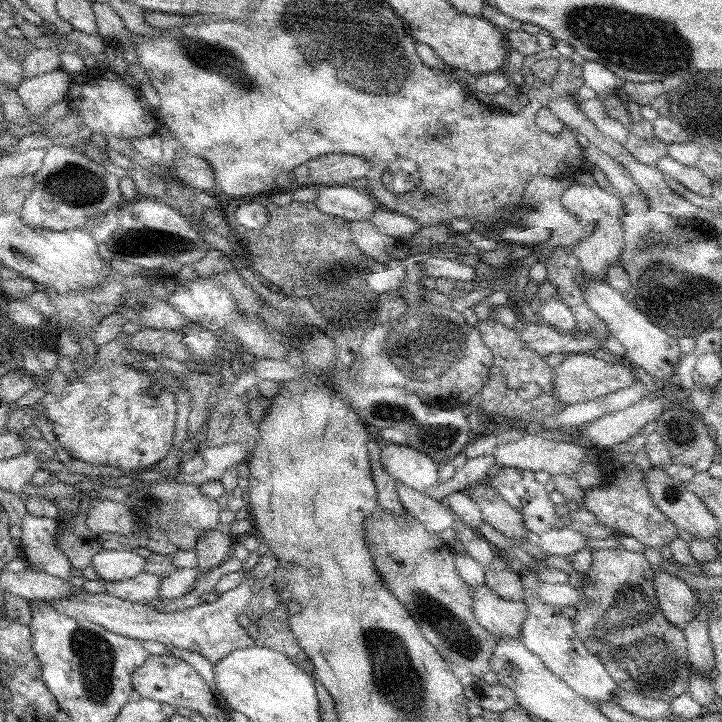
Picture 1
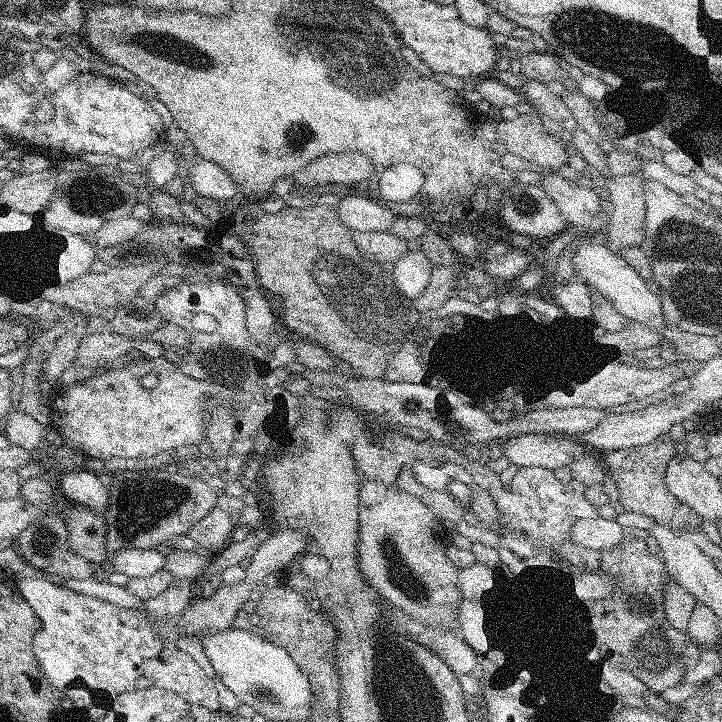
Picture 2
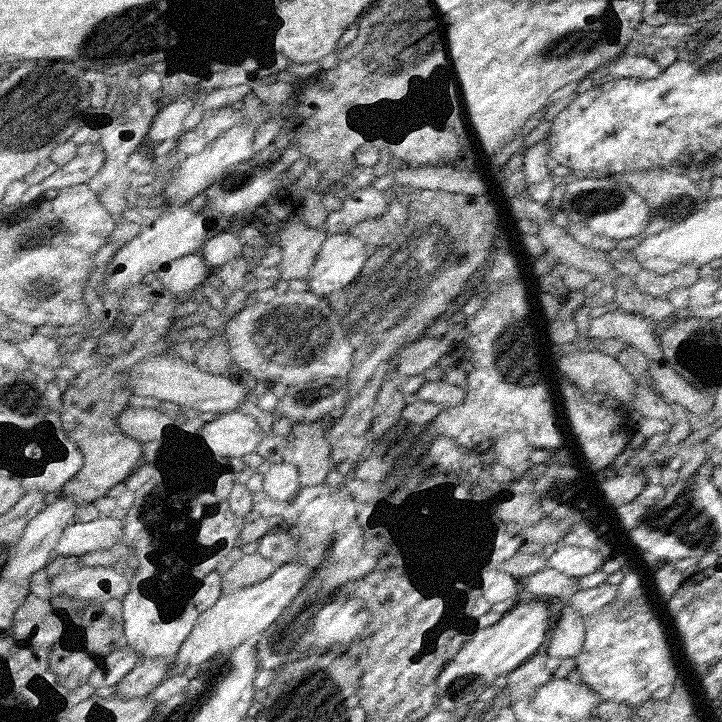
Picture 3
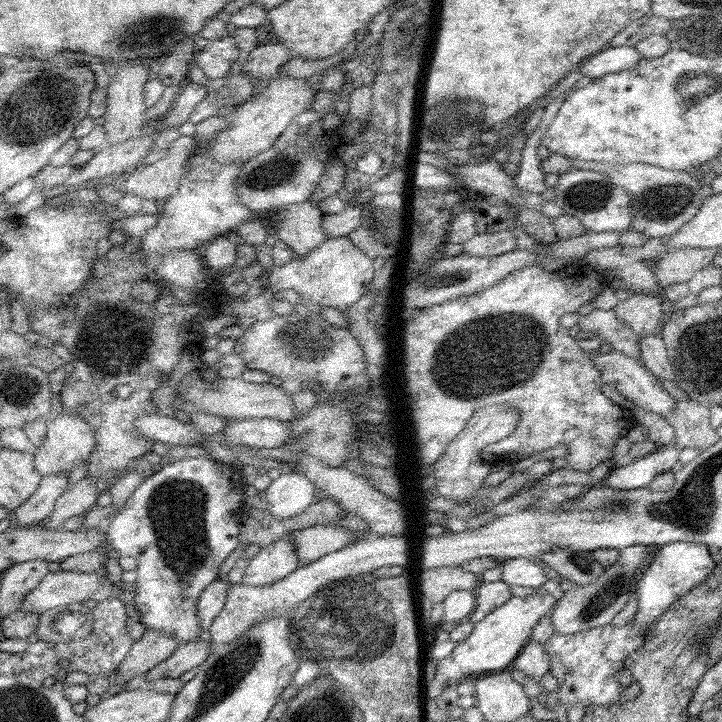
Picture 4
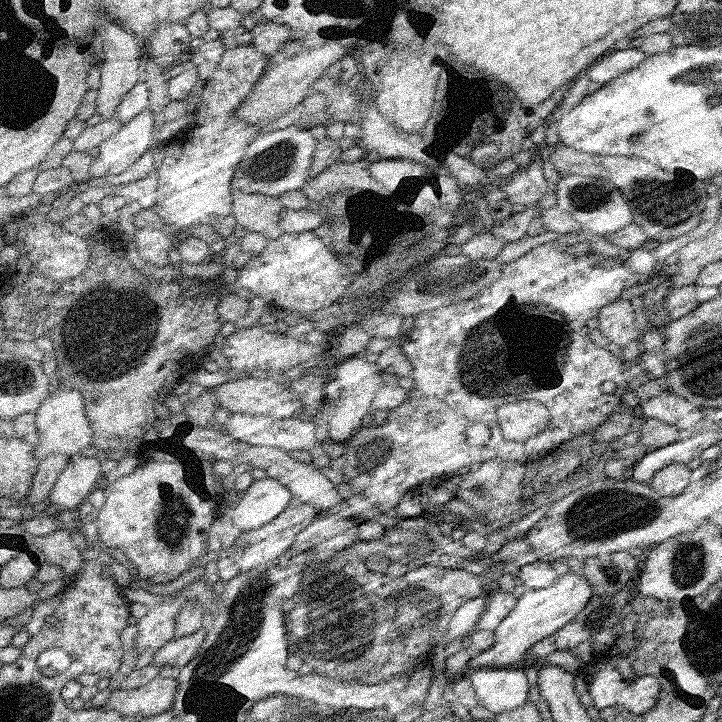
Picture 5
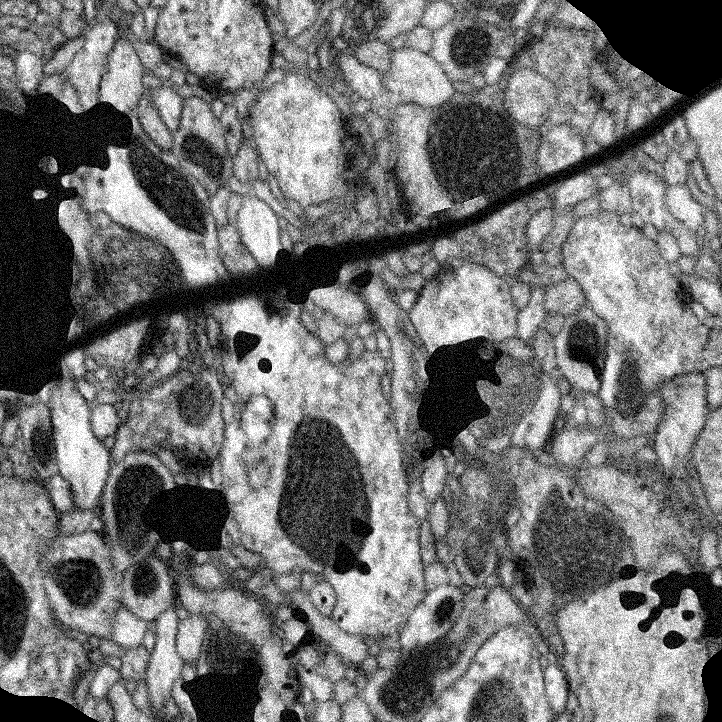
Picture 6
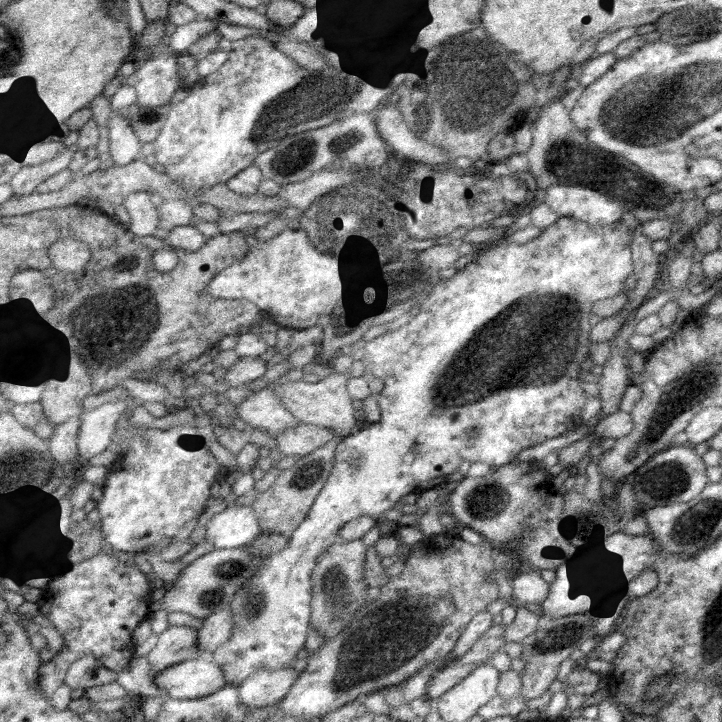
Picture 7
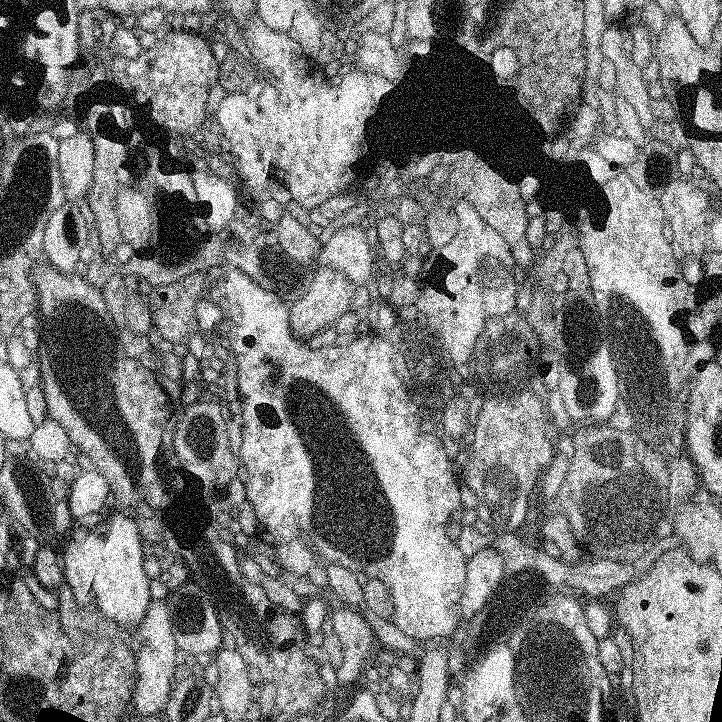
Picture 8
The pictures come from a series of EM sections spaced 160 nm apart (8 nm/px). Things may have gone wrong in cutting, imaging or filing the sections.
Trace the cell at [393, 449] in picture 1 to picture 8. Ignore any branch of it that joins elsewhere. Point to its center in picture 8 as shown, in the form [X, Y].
[217, 199]

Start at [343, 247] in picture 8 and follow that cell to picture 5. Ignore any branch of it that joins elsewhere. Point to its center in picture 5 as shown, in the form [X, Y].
[288, 434]

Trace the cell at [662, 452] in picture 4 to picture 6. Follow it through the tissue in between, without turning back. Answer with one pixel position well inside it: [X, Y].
[165, 665]

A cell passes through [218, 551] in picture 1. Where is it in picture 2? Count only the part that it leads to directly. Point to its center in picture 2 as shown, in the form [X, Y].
[213, 531]

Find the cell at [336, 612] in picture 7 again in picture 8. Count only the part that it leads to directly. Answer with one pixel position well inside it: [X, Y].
[173, 306]

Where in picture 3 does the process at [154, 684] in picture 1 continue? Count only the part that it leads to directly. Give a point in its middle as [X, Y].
[538, 670]

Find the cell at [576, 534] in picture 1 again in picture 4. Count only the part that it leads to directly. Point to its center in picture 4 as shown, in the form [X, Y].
[14, 545]

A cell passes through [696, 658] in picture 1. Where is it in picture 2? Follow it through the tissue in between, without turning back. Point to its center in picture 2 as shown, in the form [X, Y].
[703, 628]

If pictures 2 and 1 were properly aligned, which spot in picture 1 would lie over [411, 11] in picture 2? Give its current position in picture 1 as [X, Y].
[413, 2]

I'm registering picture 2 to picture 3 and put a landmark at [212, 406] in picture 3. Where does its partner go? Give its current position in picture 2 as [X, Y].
[532, 415]

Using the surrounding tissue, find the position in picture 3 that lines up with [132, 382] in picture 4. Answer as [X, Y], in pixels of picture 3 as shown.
[130, 378]

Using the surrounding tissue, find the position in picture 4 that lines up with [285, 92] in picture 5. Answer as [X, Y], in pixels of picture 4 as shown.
[301, 92]

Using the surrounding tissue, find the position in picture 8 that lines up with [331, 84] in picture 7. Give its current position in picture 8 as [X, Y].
[645, 372]

